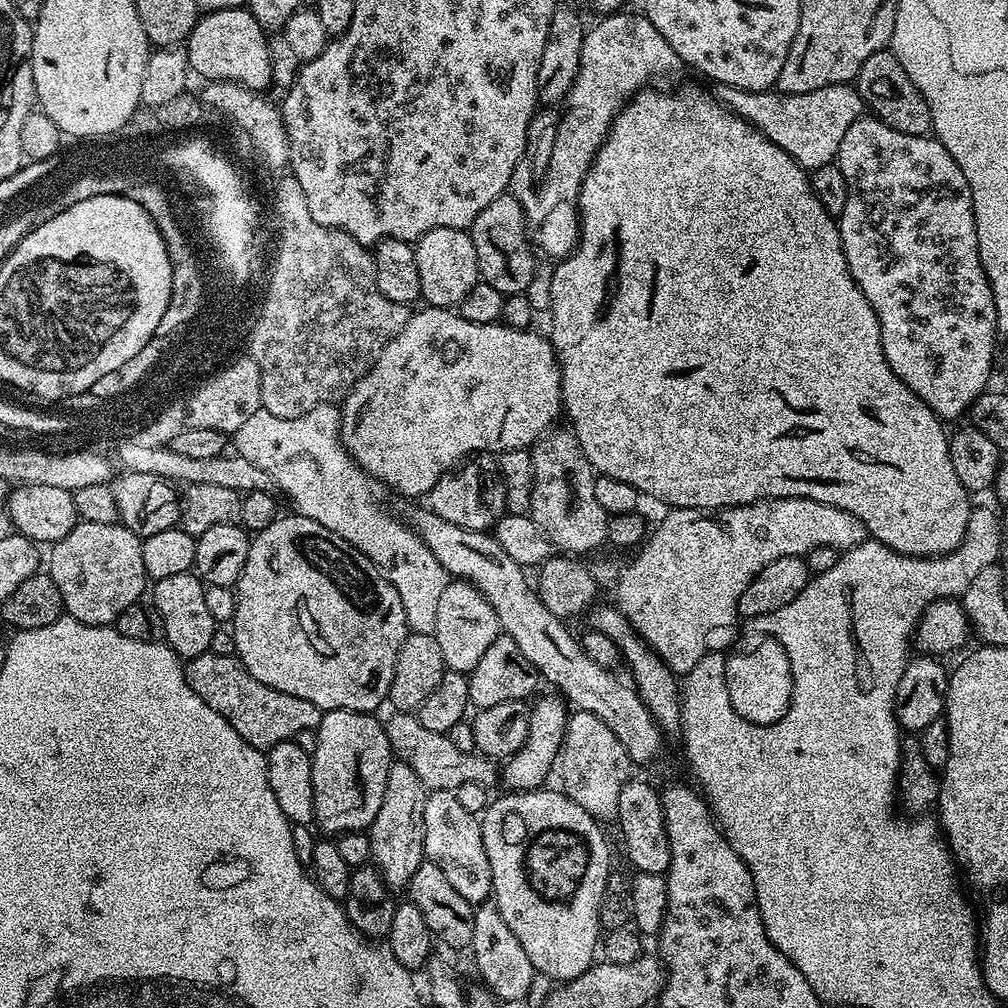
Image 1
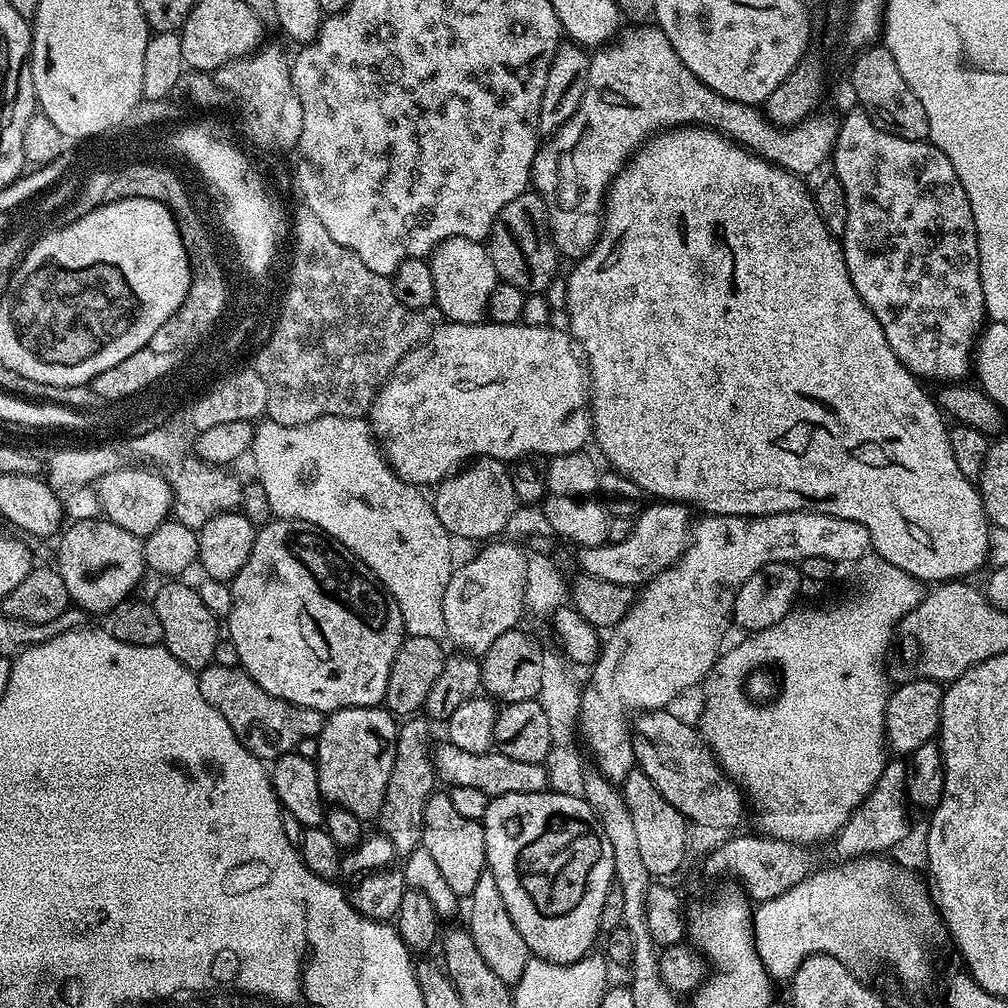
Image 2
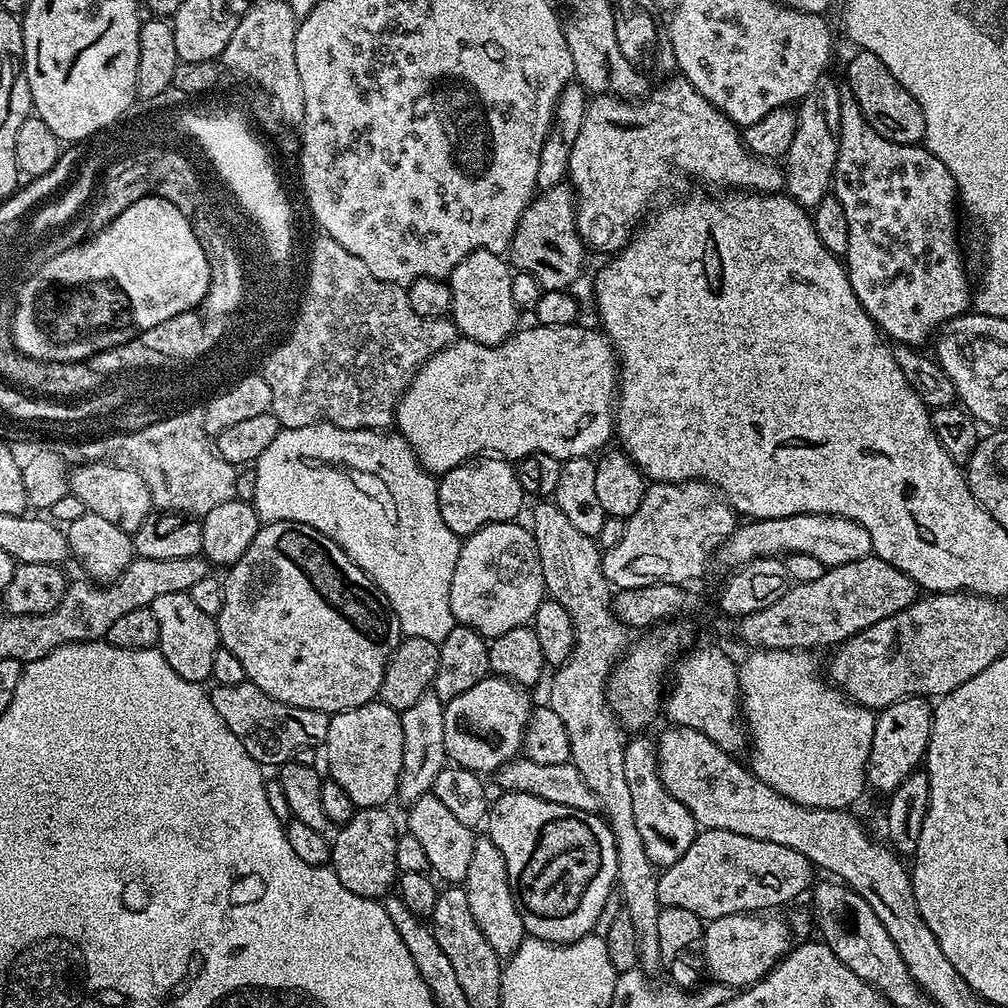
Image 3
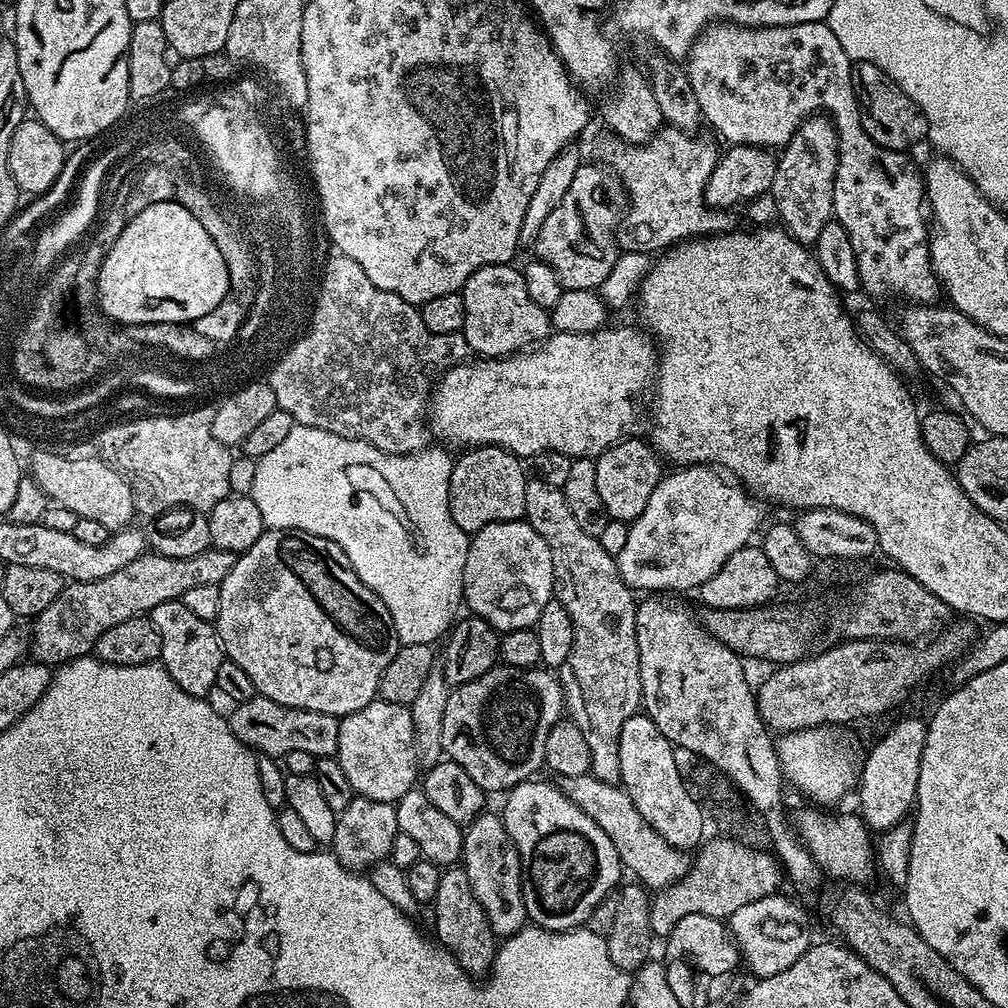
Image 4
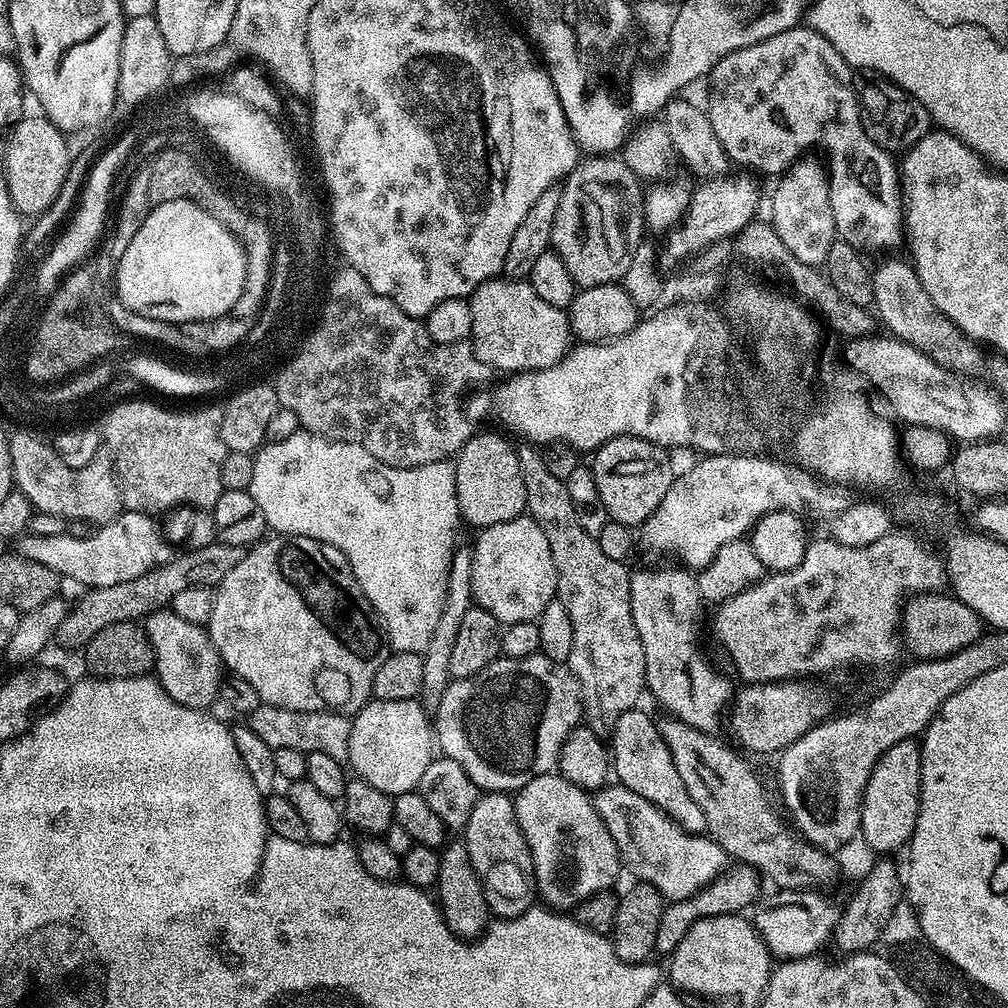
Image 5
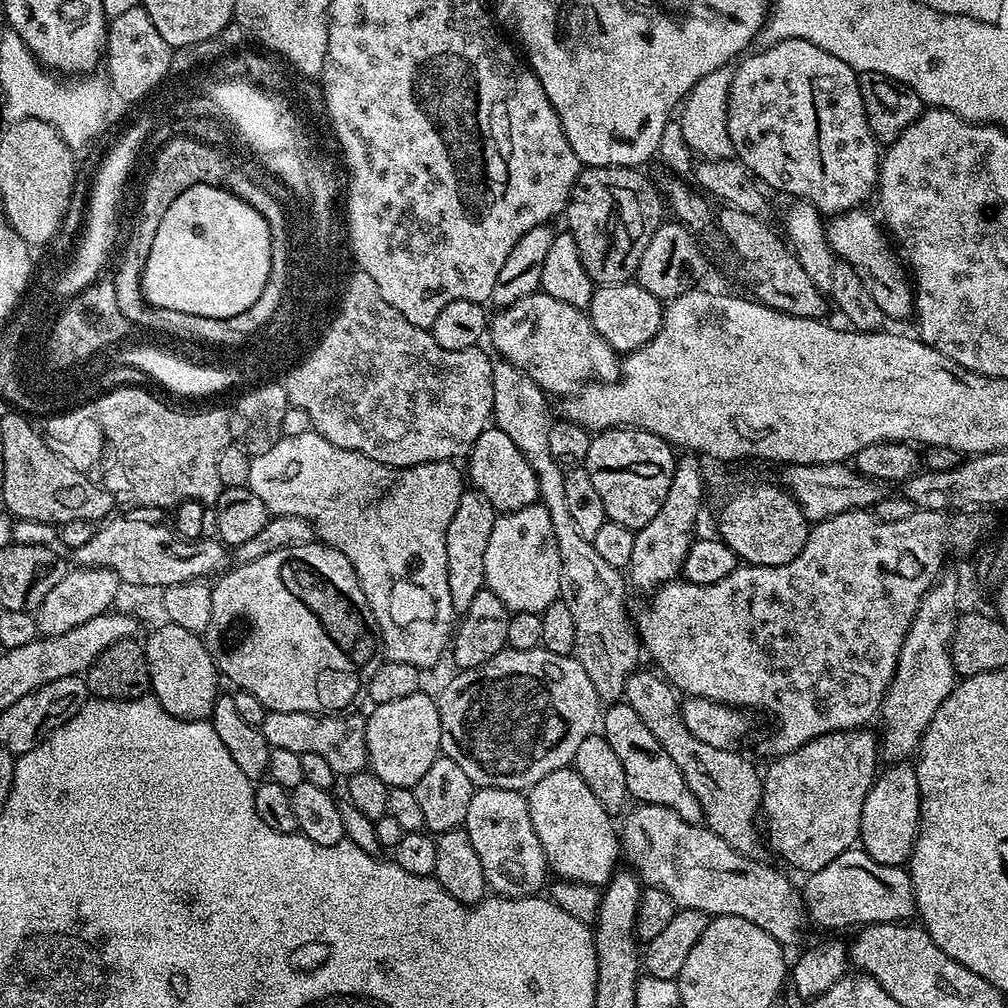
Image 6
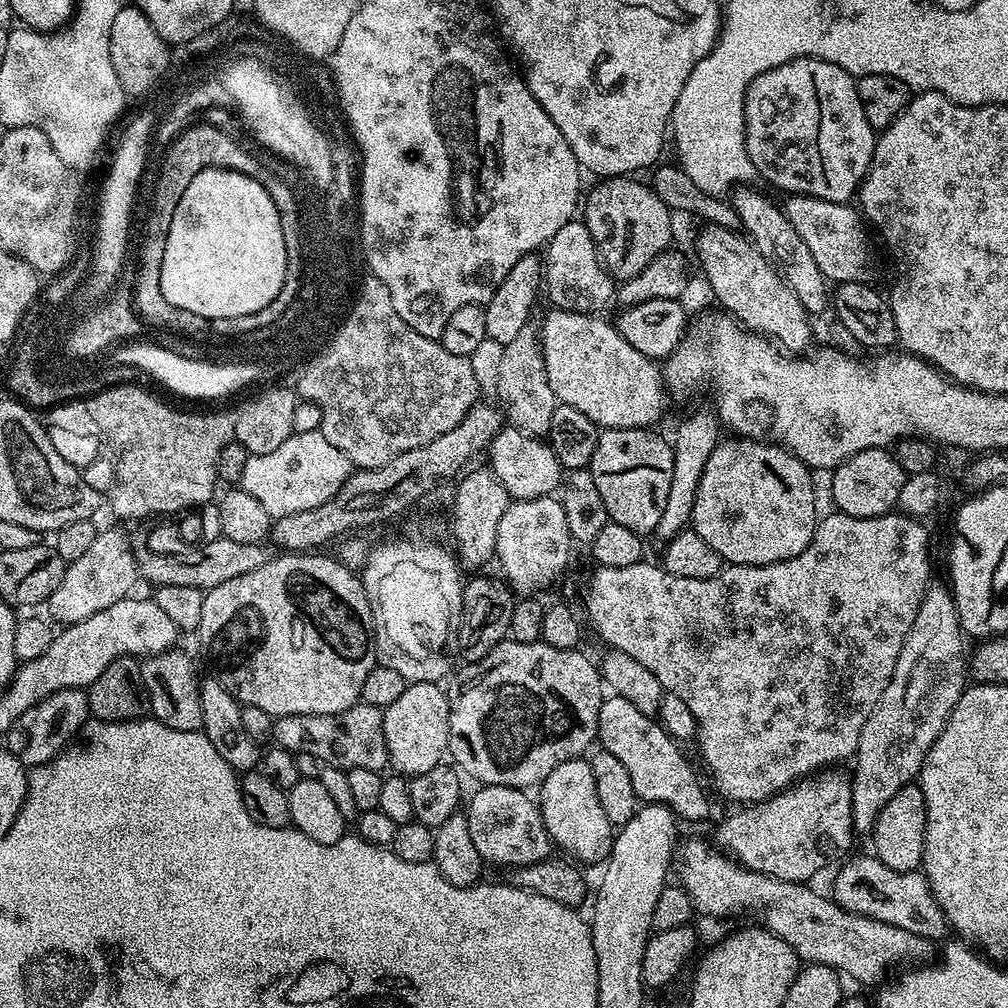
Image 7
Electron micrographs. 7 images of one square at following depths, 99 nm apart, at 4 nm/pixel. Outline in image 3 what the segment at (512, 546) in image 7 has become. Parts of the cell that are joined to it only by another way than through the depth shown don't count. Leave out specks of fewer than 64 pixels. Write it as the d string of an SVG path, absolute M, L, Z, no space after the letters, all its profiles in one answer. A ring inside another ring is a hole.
M520 522L487 524L474 534L463 537L458 566L454 566L454 578L450 581L450 610L458 624L474 629L479 636L491 638L506 634L506 630L523 628L532 619L538 606L546 599L542 578L542 566L538 546L531 531Z

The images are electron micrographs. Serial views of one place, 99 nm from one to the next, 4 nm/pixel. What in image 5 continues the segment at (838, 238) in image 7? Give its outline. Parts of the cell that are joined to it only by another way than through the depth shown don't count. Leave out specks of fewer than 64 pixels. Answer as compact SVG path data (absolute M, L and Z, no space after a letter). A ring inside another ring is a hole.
M907 259L888 260L877 268L875 265L872 281L875 315L883 327L885 324L889 328L885 329L895 339L914 346L919 352L938 362L938 366L942 366L947 372L955 372L965 378L980 378L988 364L984 357L985 349L960 332L958 326L954 326L954 322L950 322L950 318L946 318L946 314L942 314L942 310L938 310L934 302L930 302L915 268Z

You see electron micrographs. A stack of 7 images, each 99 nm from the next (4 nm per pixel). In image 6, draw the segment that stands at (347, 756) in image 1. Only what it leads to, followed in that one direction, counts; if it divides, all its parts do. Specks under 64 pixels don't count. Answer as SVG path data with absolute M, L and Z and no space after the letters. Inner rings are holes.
M421 690L398 702L377 704L364 721L364 741L368 751L367 767L389 788L415 789L426 770L442 756L440 751L440 706Z

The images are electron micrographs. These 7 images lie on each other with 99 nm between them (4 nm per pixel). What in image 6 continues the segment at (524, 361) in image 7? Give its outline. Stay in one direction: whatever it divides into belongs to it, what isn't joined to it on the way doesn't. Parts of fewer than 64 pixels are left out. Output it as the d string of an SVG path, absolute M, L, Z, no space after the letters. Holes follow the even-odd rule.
M496 362L492 366L492 381L494 382L494 406L492 407L492 420L502 434L507 434L510 442L522 450L522 458L530 462L534 474L538 478L538 490L540 491L539 503L543 504L544 509L550 514L550 522L554 526L554 538L558 542L558 558L560 559L560 594L559 599L570 606L570 615L574 620L574 653L576 661L590 674L590 682L594 682L594 690L600 695L601 701L616 702L623 697L624 687L628 677L637 671L642 653L642 640L634 627L634 620L628 617L628 608L624 605L624 584L626 576L621 569L608 565L594 550L591 540L582 538L574 526L574 518L570 518L570 510L566 507L566 482L564 481L565 469L560 467L560 463L550 454L550 438L548 430L550 419L546 413L540 409L540 403L546 399L543 388L538 387L531 376L523 368L516 368L507 362Z

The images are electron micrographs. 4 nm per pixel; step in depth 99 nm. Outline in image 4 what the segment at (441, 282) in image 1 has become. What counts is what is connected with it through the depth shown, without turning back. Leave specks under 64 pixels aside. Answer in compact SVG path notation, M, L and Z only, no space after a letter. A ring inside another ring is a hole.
M512 264L482 266L470 274L462 289L466 318L464 337L480 358L503 358L547 341L553 331L549 309L538 306L526 290L523 271Z

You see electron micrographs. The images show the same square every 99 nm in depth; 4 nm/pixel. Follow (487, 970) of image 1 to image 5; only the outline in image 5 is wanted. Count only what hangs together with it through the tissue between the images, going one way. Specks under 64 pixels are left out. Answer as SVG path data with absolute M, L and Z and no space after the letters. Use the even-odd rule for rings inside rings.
M503 792L481 795L470 813L468 824L462 829L462 835L470 862L484 887L489 913L496 918L512 920L533 907L538 896L536 875L526 838L518 826L513 797Z

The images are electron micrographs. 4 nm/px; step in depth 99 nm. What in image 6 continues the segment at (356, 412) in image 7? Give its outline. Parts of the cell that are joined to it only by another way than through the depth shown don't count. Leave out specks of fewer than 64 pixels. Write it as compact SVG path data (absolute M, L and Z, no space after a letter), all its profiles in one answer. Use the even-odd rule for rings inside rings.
M356 277L348 285L340 320L332 324L328 340L316 348L316 356L304 364L306 376L318 374L318 396L298 398L310 416L314 431L339 448L360 452L387 468L399 470L439 460L455 461L489 427L494 406L493 361L477 346L466 350L442 350L431 331L406 322L398 310L376 296L372 281Z

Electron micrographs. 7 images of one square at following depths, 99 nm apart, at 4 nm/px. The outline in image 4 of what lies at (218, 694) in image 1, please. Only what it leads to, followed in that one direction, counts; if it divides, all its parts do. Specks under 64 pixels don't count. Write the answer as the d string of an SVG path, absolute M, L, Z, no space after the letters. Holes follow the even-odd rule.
M259 694L235 705L231 710L232 733L238 737L243 747L251 748L260 756L282 758L290 754L290 750L306 750L319 758L335 756L338 750L340 720L330 714L318 714L314 710L282 706Z

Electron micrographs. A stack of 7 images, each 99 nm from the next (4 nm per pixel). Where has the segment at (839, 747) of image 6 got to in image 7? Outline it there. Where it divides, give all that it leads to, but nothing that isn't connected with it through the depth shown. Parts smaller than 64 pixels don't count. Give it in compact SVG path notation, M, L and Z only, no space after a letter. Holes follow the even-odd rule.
M840 770L797 782L761 804L749 804L736 811L740 812L726 817L717 826L715 843L723 846L727 855L742 867L779 880L789 880L795 884L811 881L811 876L818 875L827 864L835 865L841 858L847 857L847 852L852 848L852 781L847 775L844 777Z

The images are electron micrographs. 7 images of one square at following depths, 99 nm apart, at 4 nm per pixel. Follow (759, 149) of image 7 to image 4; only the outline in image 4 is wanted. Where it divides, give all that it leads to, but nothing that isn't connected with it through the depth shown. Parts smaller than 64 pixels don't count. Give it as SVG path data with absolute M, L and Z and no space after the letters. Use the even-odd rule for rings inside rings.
M717 22L705 31L704 35L696 41L696 45L686 57L686 71L688 82L693 87L694 95L698 98L698 106L701 107L701 114L706 124L709 124L722 139L728 140L729 145L749 144L769 150L783 150L791 140L791 136L798 130L804 120L821 112L827 114L833 126L836 128L839 140L840 158L837 162L836 181L833 186L833 213L834 219L842 226L846 226L846 234L850 234L850 246L854 246L854 254L858 258L858 274L860 275L860 288L868 291L872 296L905 296L912 304L932 304L935 296L941 295L942 289L939 280L936 279L932 269L932 259L928 249L928 233L930 231L929 221L926 219L926 193L924 190L924 177L921 169L916 169L916 164L911 160L909 153L895 148L883 148L866 134L860 117L860 107L854 94L852 85L852 65L846 50L842 50L842 42L834 38L834 30L826 22L815 24L787 24L781 28L744 28L740 24Z

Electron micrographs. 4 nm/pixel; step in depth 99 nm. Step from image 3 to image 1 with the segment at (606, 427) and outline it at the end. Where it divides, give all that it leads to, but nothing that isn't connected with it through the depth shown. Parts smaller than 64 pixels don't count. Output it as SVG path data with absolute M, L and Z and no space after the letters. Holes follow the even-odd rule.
M424 306L421 309L421 312L413 311L409 315L406 326L402 326L399 334L382 349L365 376L346 393L339 405L340 441L344 444L344 448L351 454L360 469L372 477L373 481L380 483L381 480L386 487L401 492L404 498L427 497L434 482L438 482L438 478L442 478L442 474L457 467L465 458L471 457L473 454L480 454L476 452L499 454L506 450L531 449L532 445L555 425L552 423L558 418L561 419L562 416L560 363L556 360L556 351L552 349L551 339L547 335L539 336L536 330L509 328L503 322L494 324L470 322L466 318L462 318L459 311L447 308Z

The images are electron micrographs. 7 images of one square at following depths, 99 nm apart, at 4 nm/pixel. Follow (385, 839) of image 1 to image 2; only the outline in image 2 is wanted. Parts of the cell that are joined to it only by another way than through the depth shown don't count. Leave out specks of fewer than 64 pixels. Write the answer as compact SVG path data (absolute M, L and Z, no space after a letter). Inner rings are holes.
M417 714L405 719L396 730L394 770L390 770L390 782L386 782L386 798L380 807L378 823L379 831L400 854L421 847L426 802L438 788L431 727L423 715Z

